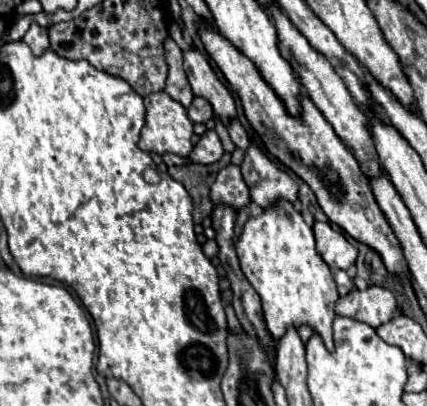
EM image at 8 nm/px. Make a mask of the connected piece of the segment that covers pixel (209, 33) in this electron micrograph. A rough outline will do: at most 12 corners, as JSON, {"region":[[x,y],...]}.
{"region":[[200,37],[270,155],[326,217],[408,275],[370,181],[302,97],[300,117],[228,39]]}

